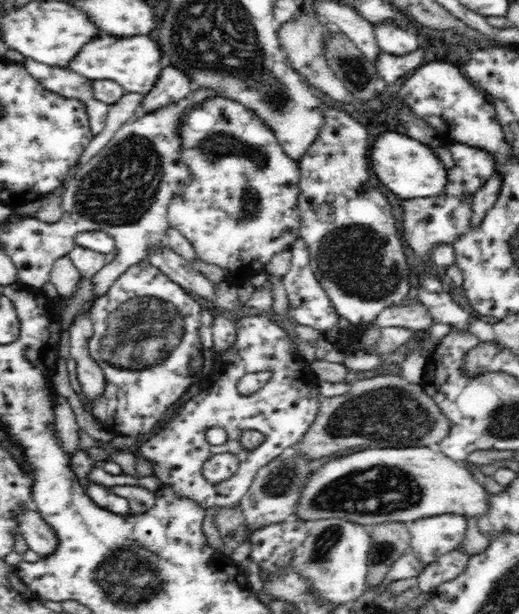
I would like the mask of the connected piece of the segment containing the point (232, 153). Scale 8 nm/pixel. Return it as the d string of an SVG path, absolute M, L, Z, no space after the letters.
M212 97L198 103L193 109L186 111L181 116L177 135L181 140L181 159L190 171L191 179L183 188L182 195L174 195L168 208L169 226L179 230L191 243L195 250L195 256L208 263L215 264L224 270L224 275L229 283L238 283L245 274L255 274L262 272L269 260L276 256L278 252L289 250L297 238L301 238L300 230L302 226L302 215L299 210L300 198L300 169L299 164L290 159L286 151L282 149L279 140L270 127L258 116L255 111L246 108L243 104L226 97Z

